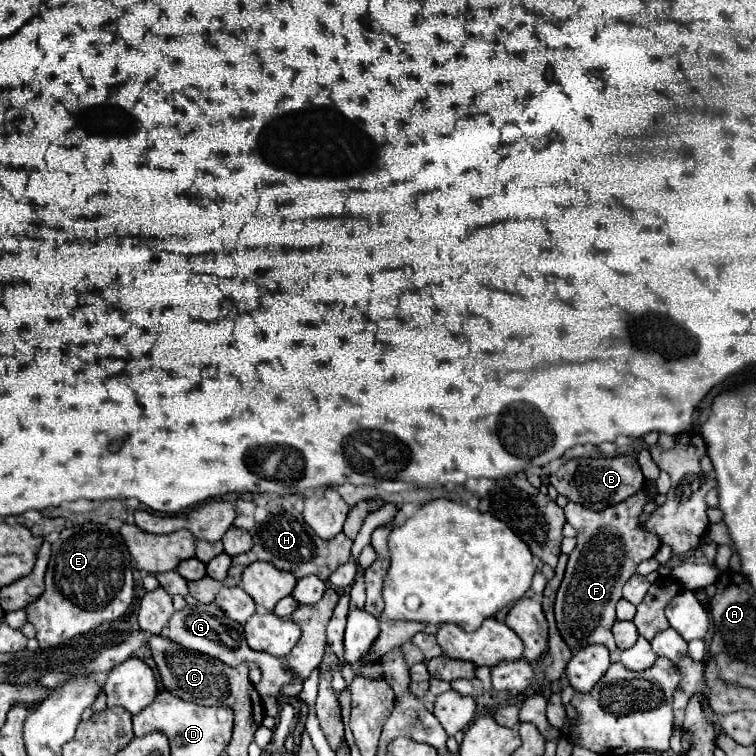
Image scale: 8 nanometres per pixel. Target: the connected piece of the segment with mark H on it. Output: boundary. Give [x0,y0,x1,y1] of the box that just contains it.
[187,508,353,604]

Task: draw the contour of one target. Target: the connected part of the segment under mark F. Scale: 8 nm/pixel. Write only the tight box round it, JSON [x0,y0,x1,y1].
[555,492,661,656]

